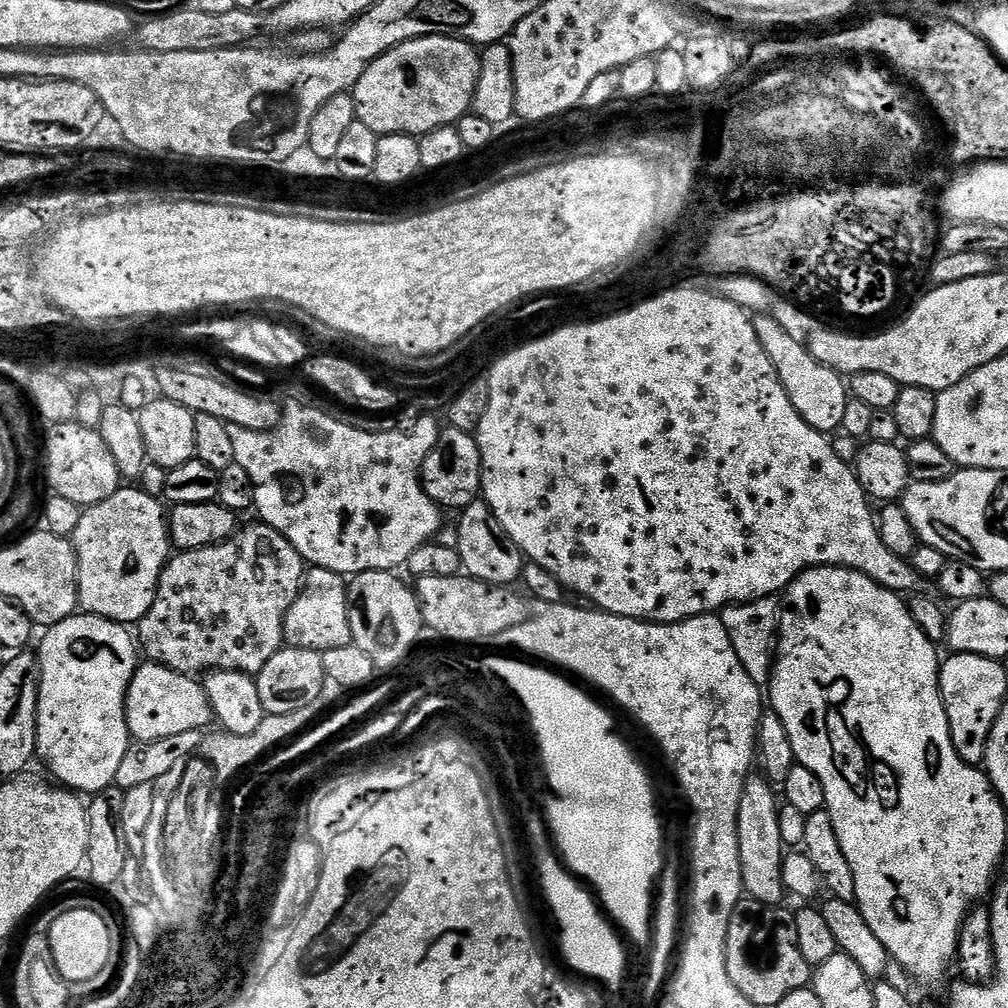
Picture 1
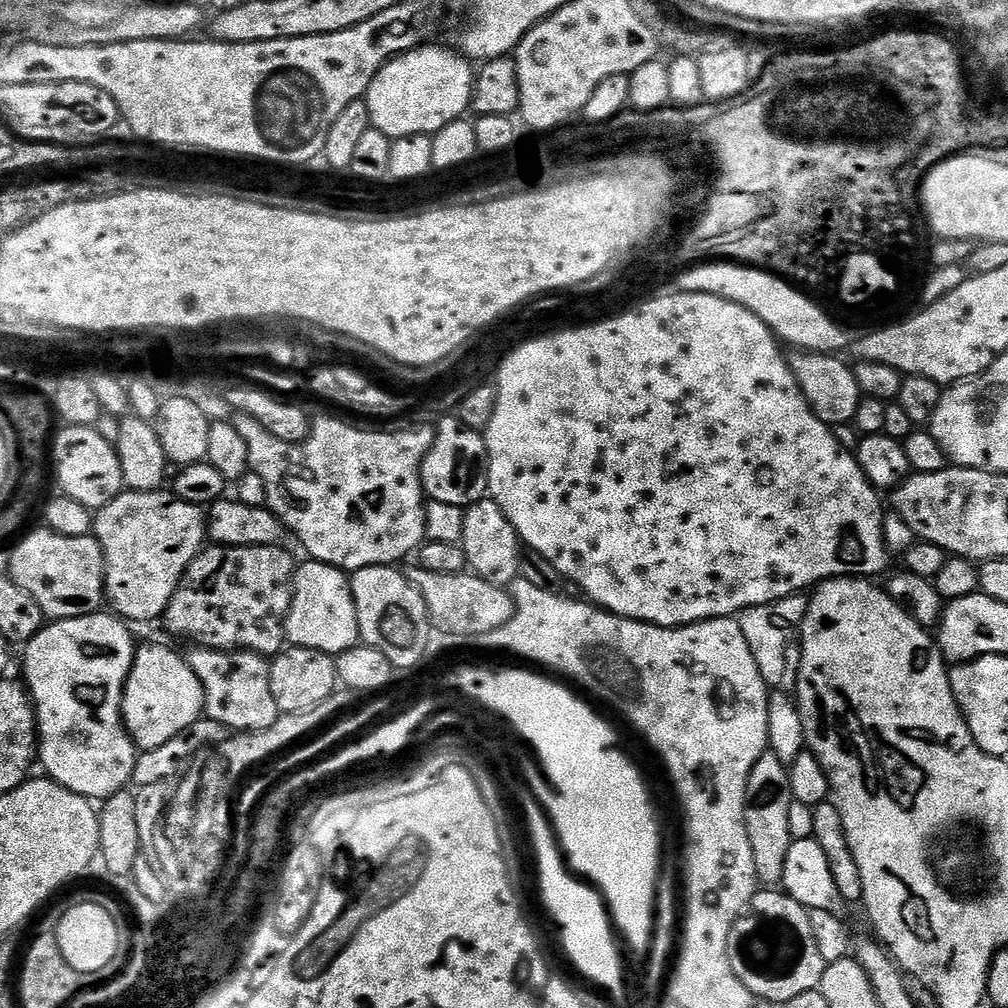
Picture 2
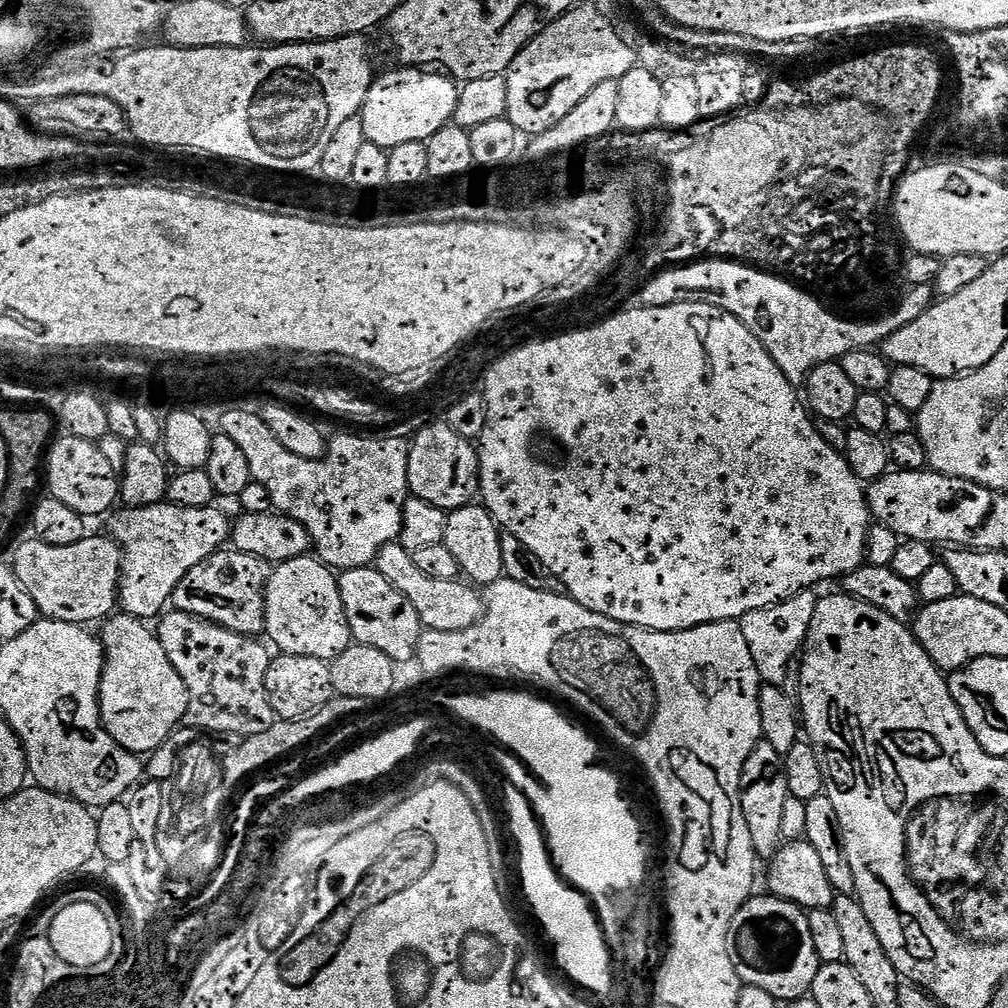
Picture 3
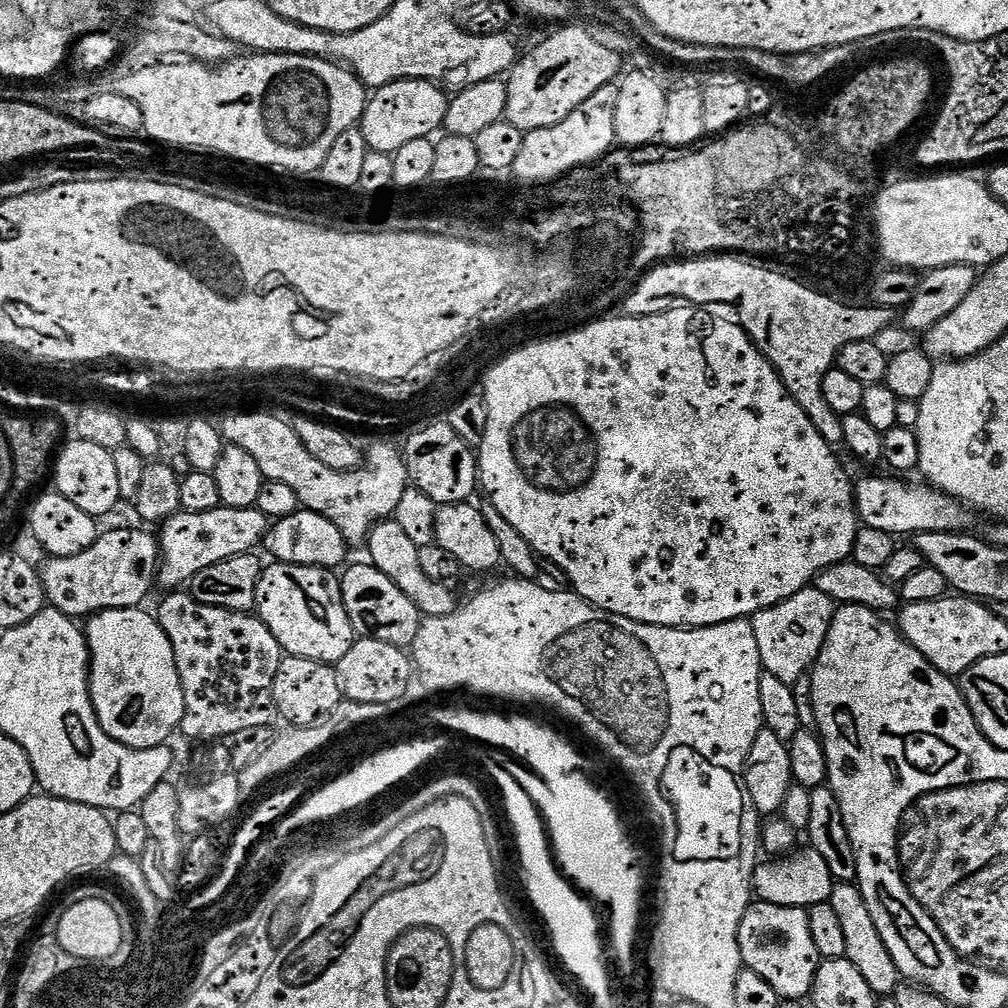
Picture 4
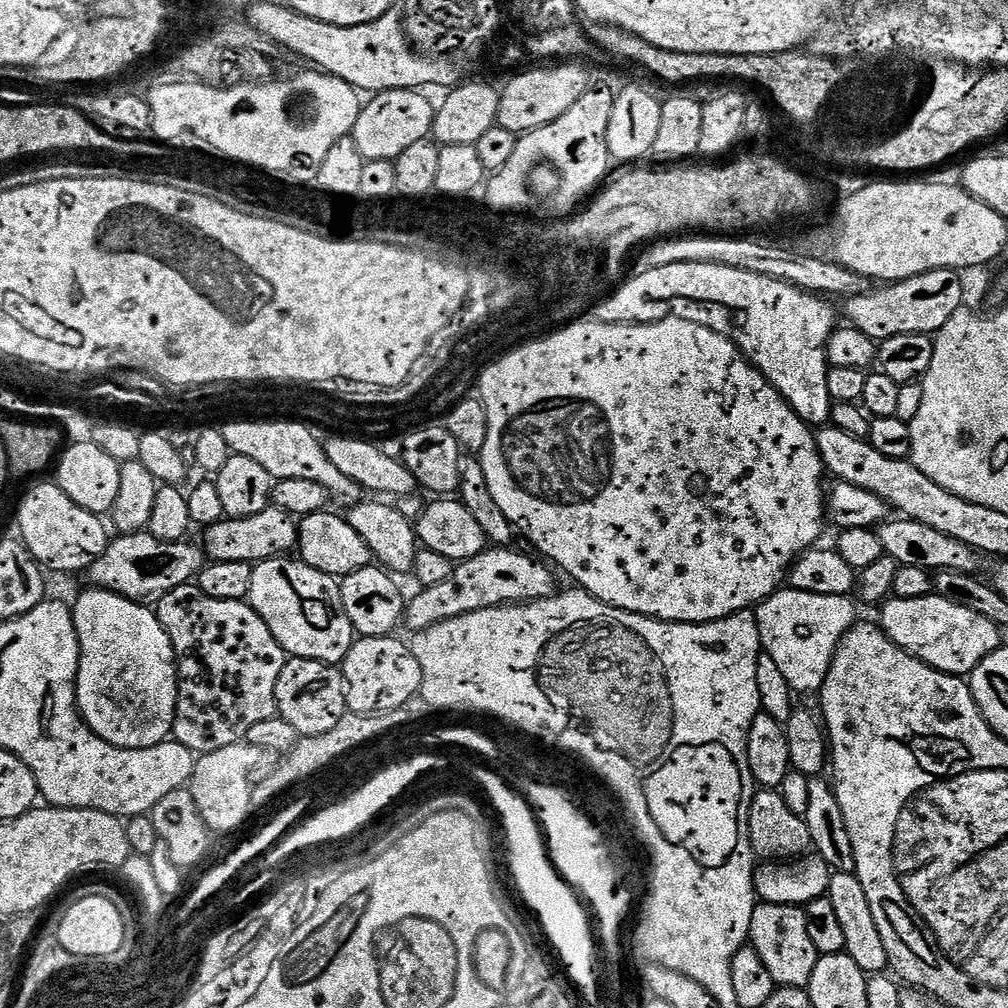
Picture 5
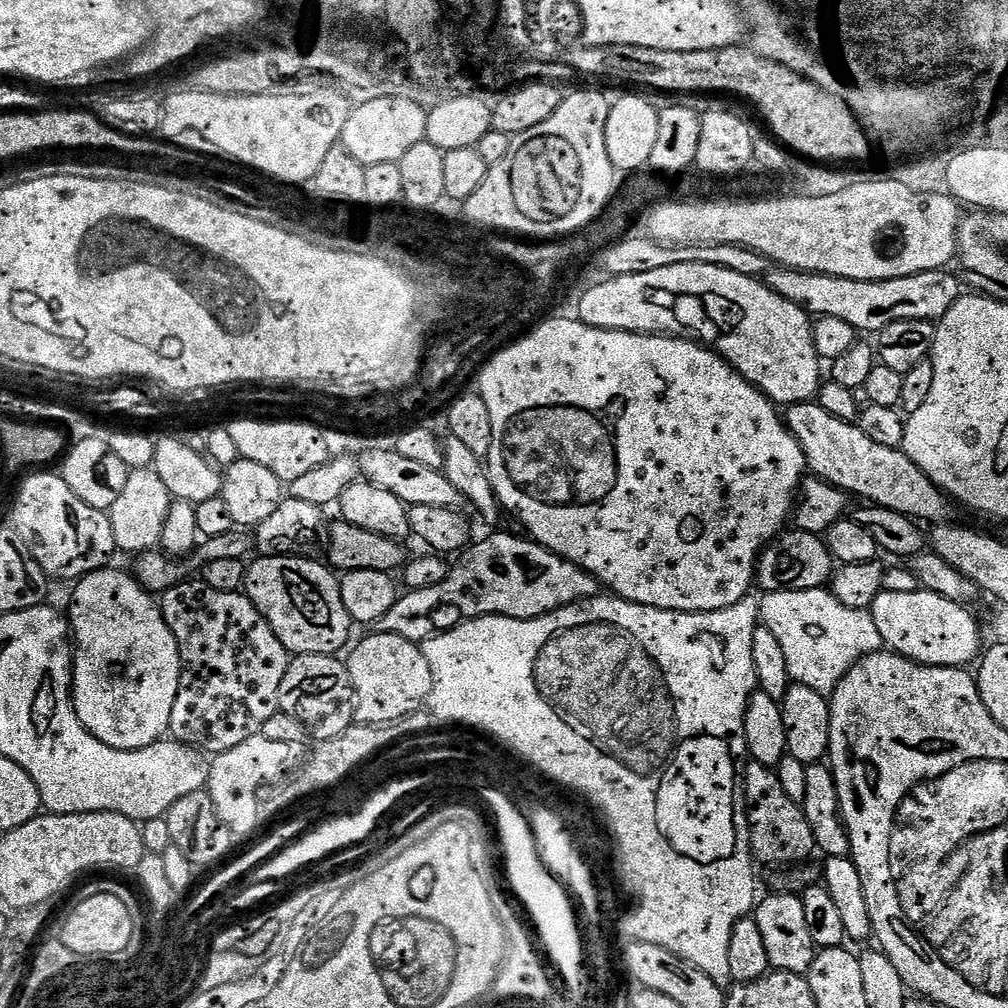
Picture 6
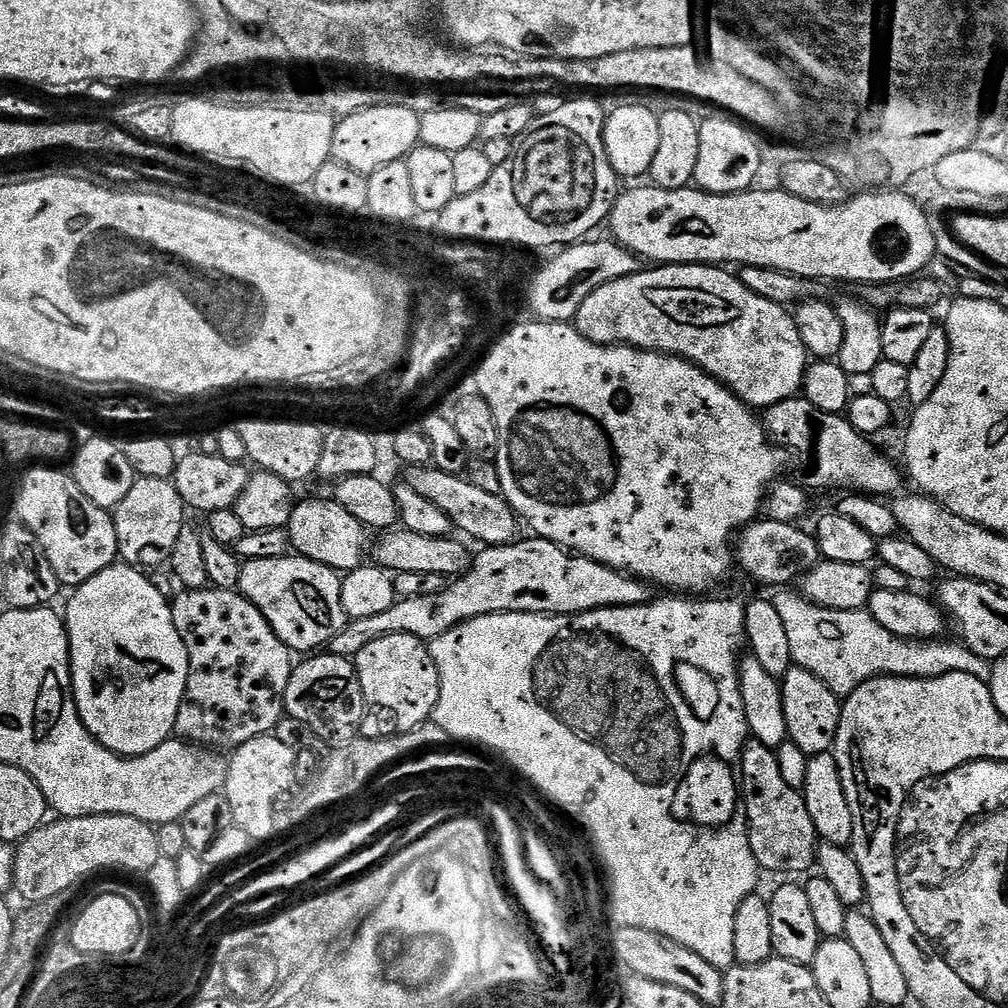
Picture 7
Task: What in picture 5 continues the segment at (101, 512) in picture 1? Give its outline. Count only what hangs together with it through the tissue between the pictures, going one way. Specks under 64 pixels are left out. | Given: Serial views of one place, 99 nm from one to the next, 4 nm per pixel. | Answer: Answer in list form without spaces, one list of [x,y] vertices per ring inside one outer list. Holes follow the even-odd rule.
[[[270,506],[262,510],[262,514],[250,514],[248,518],[222,519],[215,521],[203,529],[202,547],[207,559],[212,562],[246,562],[253,566],[261,560],[284,558],[298,544],[297,517],[284,509]]]

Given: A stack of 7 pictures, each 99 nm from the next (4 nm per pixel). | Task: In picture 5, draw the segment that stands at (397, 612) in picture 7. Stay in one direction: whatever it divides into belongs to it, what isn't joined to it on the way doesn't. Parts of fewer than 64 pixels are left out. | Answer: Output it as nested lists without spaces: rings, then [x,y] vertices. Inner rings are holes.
[[[489,546],[482,554],[459,561],[446,582],[439,586],[420,588],[417,596],[407,601],[403,623],[409,624],[411,631],[417,633],[467,612],[523,604],[530,600],[544,600],[553,595],[558,588],[555,578],[552,577],[553,569],[543,559],[535,555],[527,556],[524,552],[515,552],[514,549],[512,546]]]

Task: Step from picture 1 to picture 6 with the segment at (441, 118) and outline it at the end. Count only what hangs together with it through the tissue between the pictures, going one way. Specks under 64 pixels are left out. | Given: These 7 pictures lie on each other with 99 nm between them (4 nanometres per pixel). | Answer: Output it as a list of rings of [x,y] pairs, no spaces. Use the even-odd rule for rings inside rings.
[[[374,98],[357,103],[351,109],[346,118],[346,126],[340,135],[340,144],[358,162],[362,162],[365,168],[378,166],[378,162],[398,162],[410,146],[418,146],[426,138],[426,122],[428,121],[429,109],[418,106],[418,102],[410,102],[410,98]]]

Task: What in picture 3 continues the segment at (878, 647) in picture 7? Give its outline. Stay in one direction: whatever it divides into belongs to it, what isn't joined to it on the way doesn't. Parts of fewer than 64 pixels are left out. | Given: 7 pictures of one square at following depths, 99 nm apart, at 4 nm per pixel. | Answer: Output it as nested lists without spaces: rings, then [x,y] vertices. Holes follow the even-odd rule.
[[[815,591],[800,592],[796,596],[791,596],[789,600],[783,600],[781,604],[773,604],[771,608],[750,610],[740,617],[738,623],[742,634],[746,634],[746,646],[750,646],[750,658],[754,658],[754,666],[758,670],[763,683],[787,685],[788,667],[791,664],[793,667],[794,661],[801,655],[804,639],[810,630],[810,622],[814,619],[817,599],[818,596]]]

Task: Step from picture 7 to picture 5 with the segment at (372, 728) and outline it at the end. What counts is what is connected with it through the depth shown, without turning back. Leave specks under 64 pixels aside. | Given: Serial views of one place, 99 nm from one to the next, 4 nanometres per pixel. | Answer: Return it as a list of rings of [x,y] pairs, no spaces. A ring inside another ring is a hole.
[[[395,635],[360,636],[346,654],[342,671],[344,686],[348,690],[348,711],[366,714],[398,710],[410,698],[420,695],[422,666],[414,658],[411,647]]]

